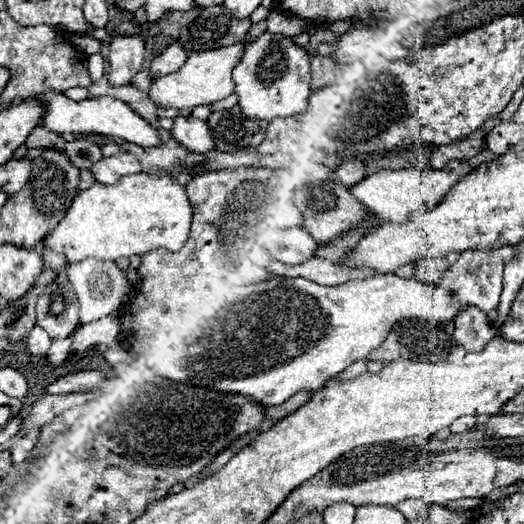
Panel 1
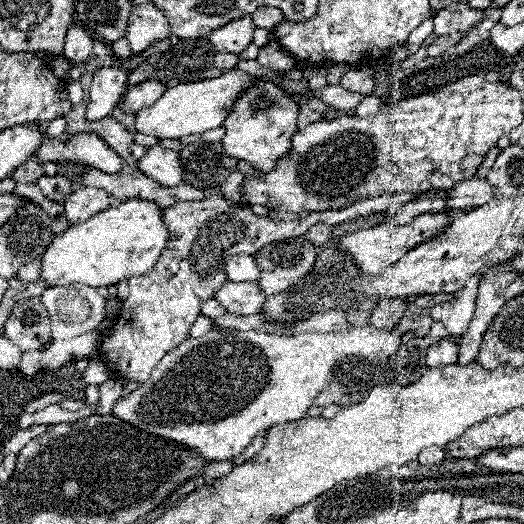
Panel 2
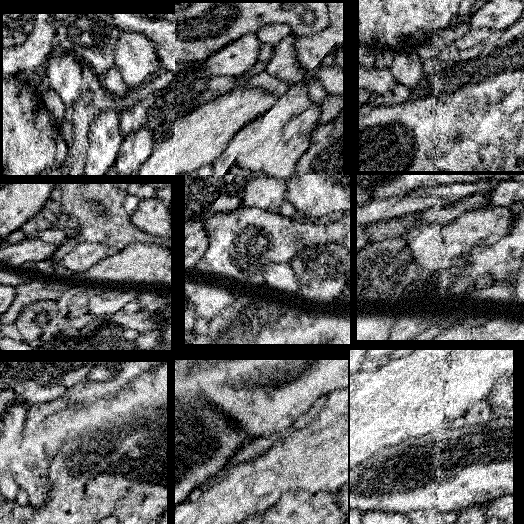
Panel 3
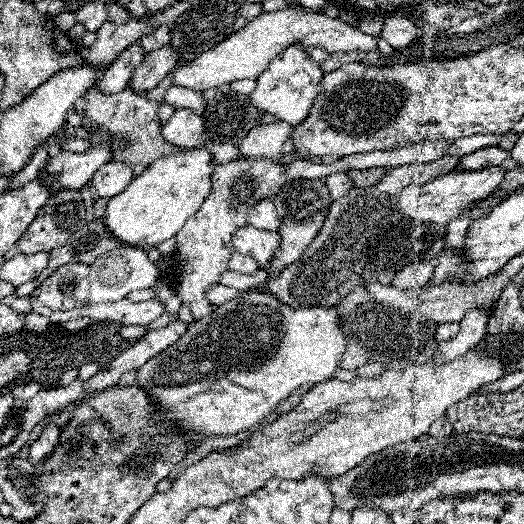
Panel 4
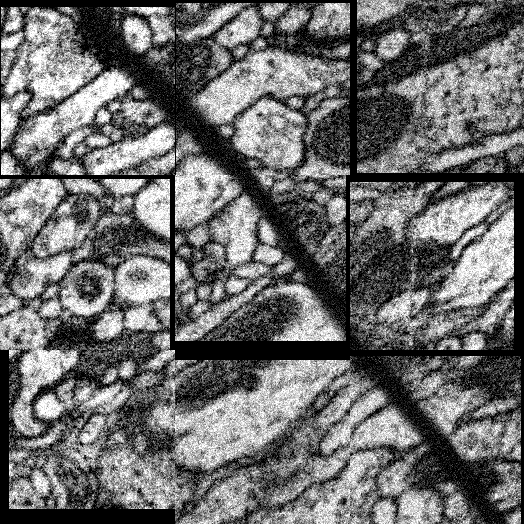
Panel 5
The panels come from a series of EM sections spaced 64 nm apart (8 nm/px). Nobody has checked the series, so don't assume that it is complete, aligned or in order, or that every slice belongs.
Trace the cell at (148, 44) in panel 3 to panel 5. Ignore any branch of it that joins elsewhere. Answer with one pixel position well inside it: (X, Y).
(137, 38)

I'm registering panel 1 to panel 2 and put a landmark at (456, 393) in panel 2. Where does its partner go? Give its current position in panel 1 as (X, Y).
(489, 367)

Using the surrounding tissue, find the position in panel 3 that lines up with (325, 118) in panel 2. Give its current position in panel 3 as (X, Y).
(369, 107)

